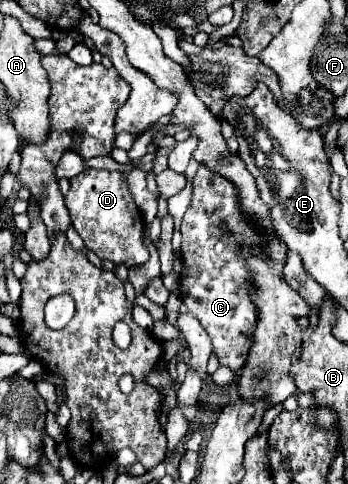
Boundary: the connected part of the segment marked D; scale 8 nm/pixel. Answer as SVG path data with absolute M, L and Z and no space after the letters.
M85 169L69 181L71 189L65 197L65 207L69 209L73 227L81 235L85 247L113 265L123 263L127 267L135 267L147 263L149 251L143 243L143 215L129 193L123 173Z

